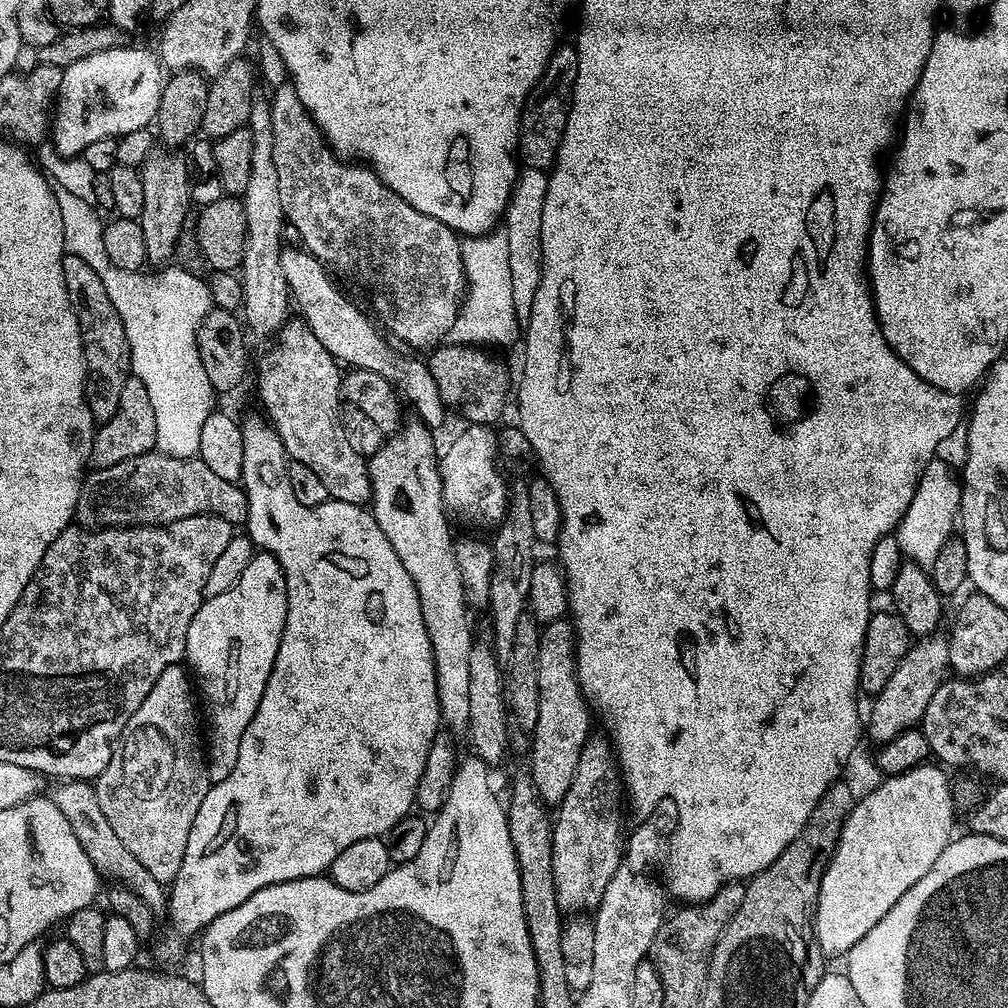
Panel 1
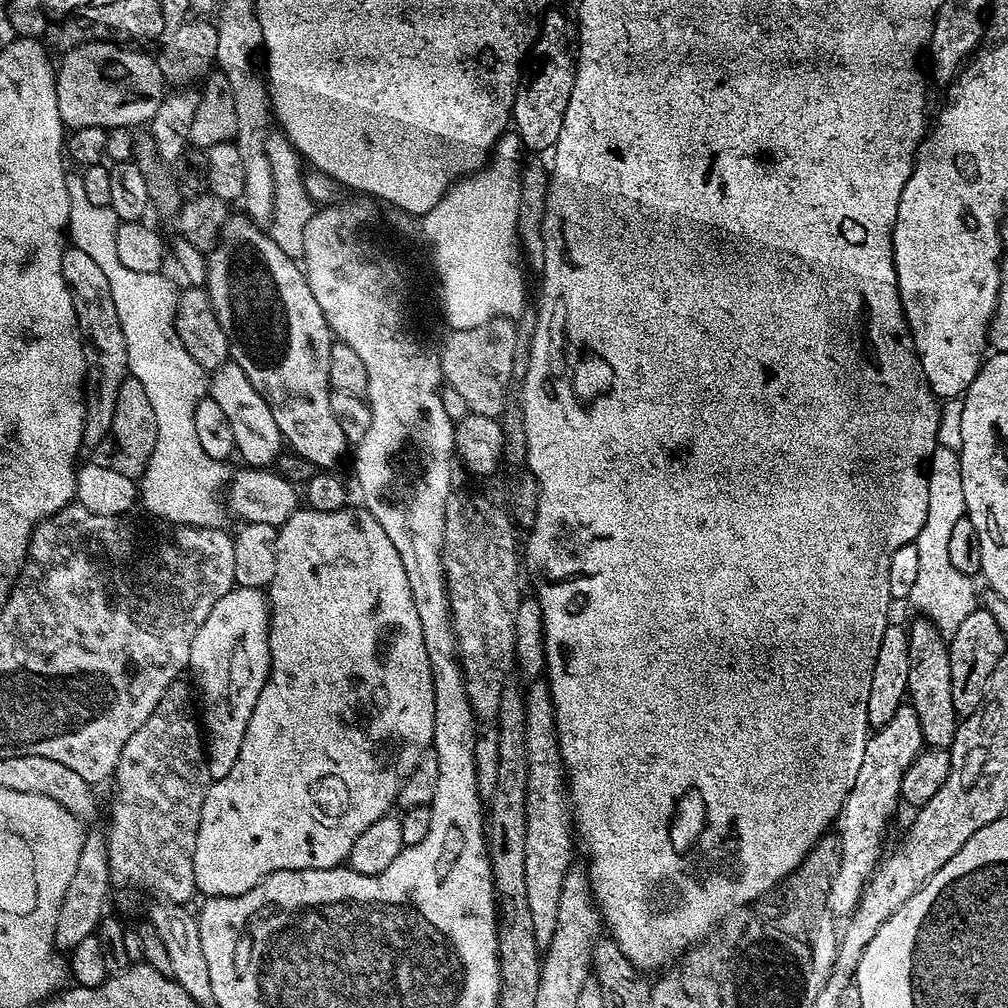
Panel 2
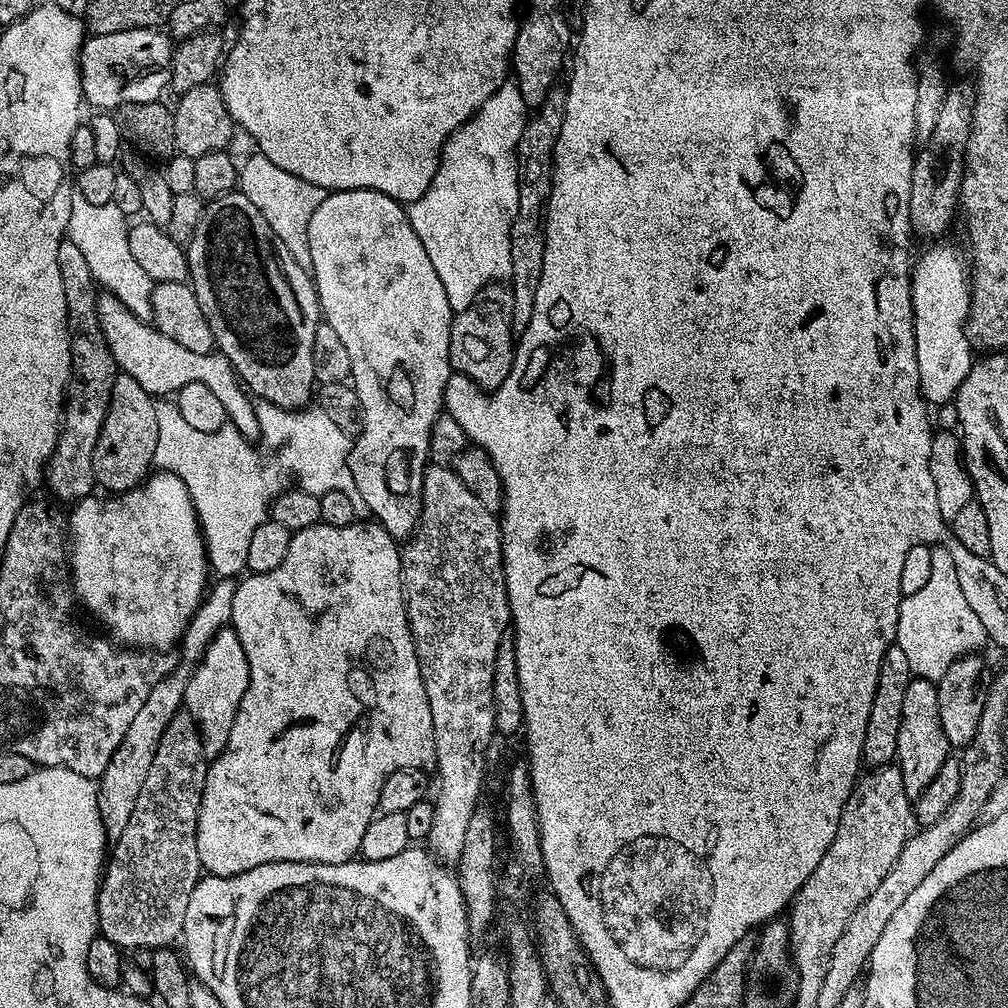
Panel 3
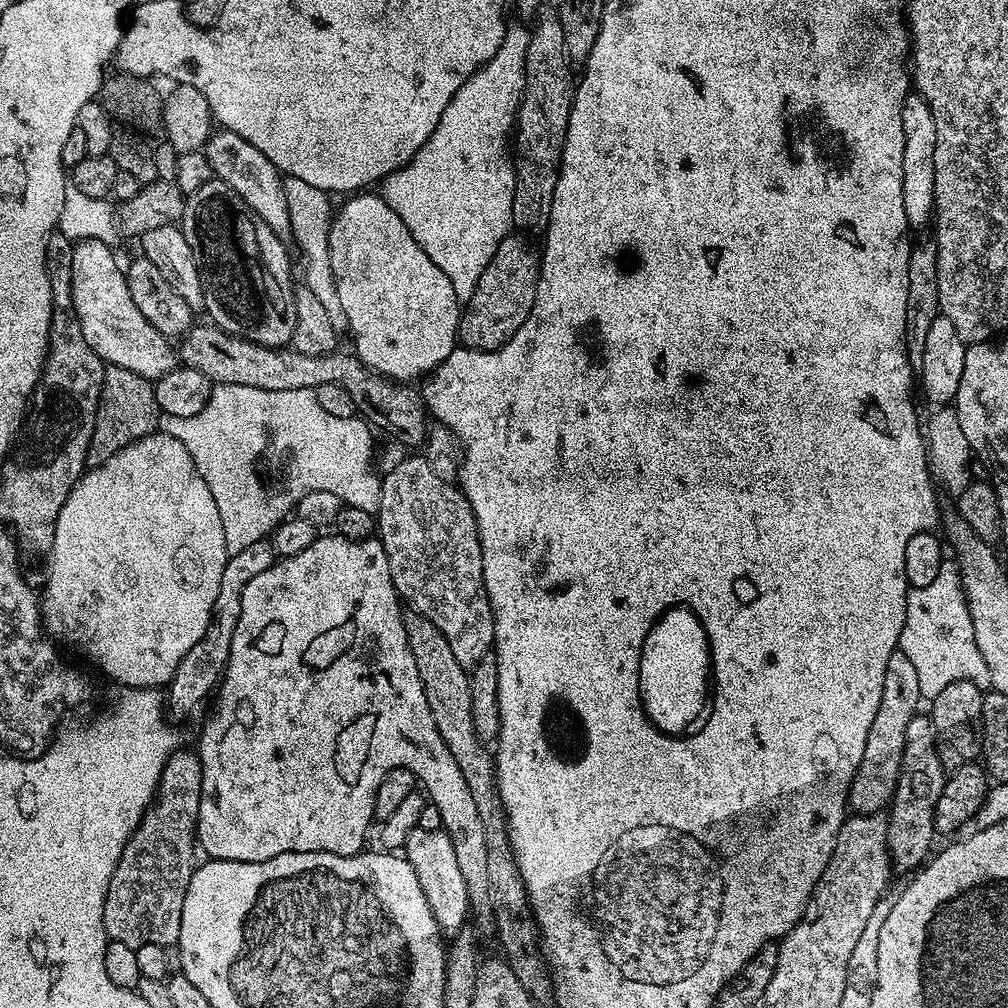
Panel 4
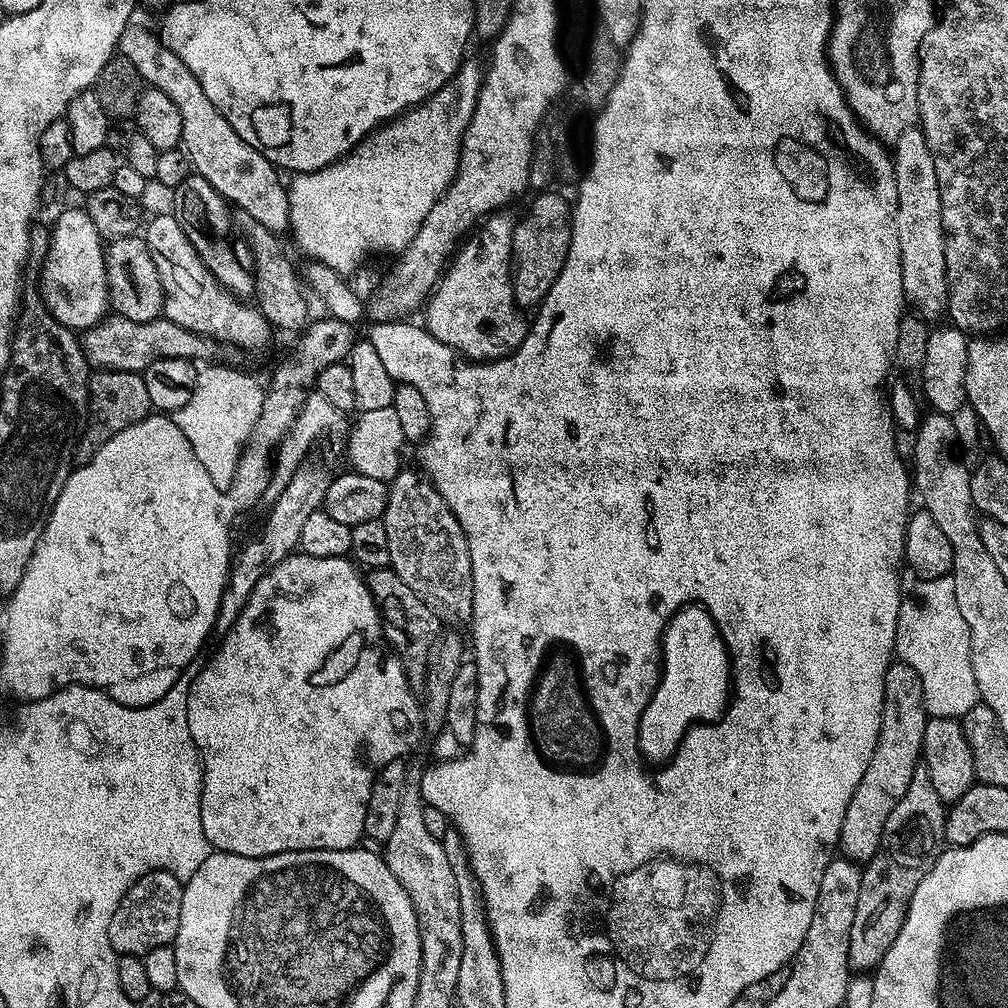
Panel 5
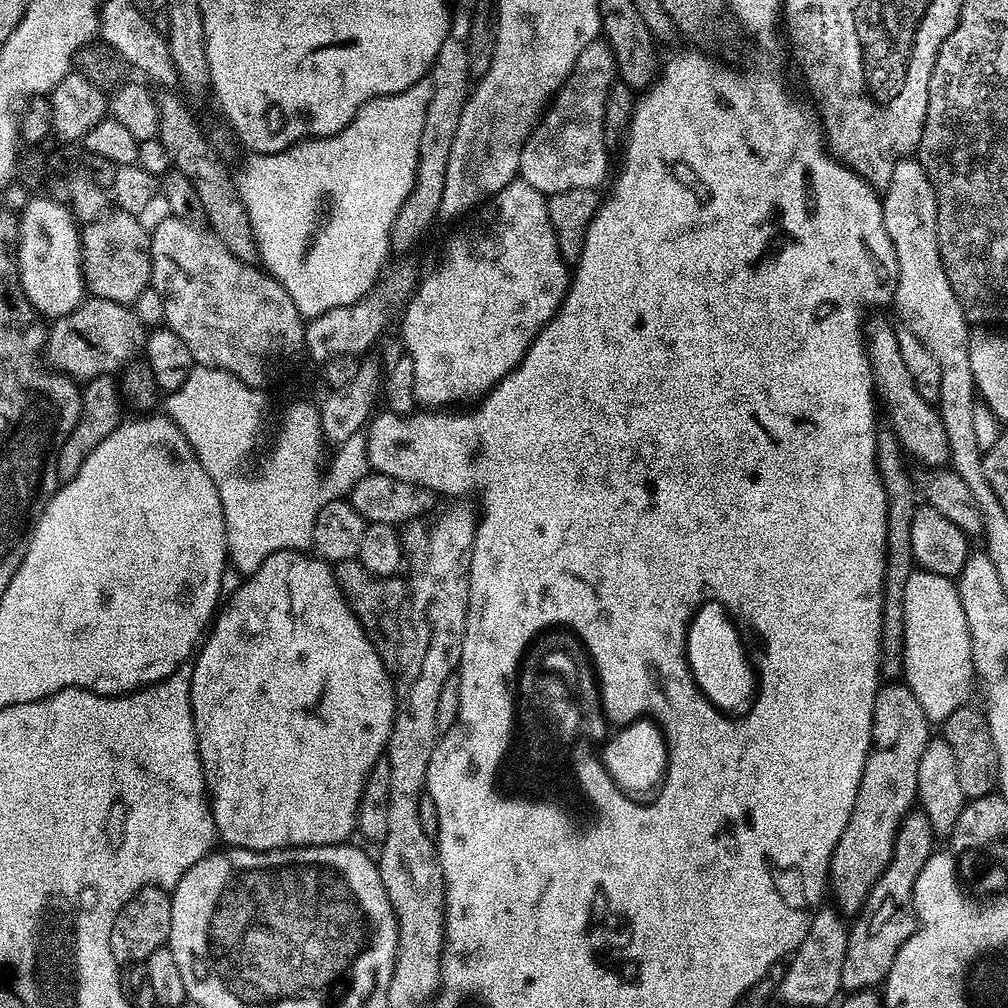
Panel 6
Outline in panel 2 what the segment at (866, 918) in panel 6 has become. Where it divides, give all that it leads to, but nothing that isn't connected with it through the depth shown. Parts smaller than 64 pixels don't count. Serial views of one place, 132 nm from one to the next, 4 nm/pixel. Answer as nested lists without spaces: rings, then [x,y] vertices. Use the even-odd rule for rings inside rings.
[[[916,618],[908,628],[908,653],[910,678],[906,700],[912,705],[914,714],[918,714],[924,744],[930,748],[949,749],[956,733],[958,717],[950,698],[950,658],[945,637],[931,620]]]

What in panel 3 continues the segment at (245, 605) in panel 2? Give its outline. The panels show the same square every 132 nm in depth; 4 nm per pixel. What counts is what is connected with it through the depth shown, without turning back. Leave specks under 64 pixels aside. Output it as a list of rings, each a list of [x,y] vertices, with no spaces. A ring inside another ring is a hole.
[[[231,626],[223,628],[210,642],[203,658],[196,663],[192,677],[186,682],[186,694],[182,705],[183,711],[188,712],[190,718],[194,718],[194,722],[198,726],[200,741],[204,747],[204,756],[208,761],[215,760],[226,750],[226,742],[230,738],[230,726],[234,726],[234,718],[238,714],[238,708],[246,694],[249,682],[250,666],[246,662],[246,650],[242,648],[242,642],[235,629]]]

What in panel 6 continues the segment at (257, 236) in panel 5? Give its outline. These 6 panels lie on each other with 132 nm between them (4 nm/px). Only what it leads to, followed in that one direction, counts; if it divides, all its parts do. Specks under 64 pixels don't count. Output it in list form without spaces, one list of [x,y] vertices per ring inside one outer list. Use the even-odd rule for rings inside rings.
[[[172,90],[161,92],[164,93],[159,94],[156,101],[160,119],[158,139],[162,142],[162,146],[166,146],[166,150],[170,150],[173,169],[186,174],[190,186],[194,186],[198,194],[198,202],[202,202],[203,219],[207,227],[228,247],[230,254],[234,254],[247,264],[256,264],[260,259],[258,246],[254,242],[254,234],[250,230],[250,218],[246,214],[246,208],[242,206],[242,198],[236,189],[233,173],[231,171],[228,173],[227,166],[212,149],[211,142],[200,133],[199,126],[183,102],[172,93]]]

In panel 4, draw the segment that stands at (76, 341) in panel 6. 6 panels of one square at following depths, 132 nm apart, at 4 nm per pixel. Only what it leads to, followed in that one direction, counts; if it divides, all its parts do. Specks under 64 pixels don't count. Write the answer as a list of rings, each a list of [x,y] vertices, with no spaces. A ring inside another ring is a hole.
[[[193,325],[178,346],[181,365],[205,374],[215,384],[256,386],[262,390],[315,389],[339,384],[350,394],[357,413],[375,429],[392,432],[404,446],[421,447],[427,437],[428,411],[423,395],[411,385],[379,376],[356,357],[355,353],[337,350],[330,355],[306,355],[293,348],[275,349],[232,336],[216,325]]]

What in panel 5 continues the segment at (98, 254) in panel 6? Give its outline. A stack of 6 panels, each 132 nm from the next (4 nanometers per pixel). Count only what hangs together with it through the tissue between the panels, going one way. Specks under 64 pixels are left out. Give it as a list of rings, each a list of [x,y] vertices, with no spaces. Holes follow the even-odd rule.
[[[137,234],[111,241],[104,249],[104,261],[110,308],[115,315],[142,323],[148,323],[162,316],[164,311],[162,282],[158,278],[154,258],[150,258],[150,250],[143,235]]]

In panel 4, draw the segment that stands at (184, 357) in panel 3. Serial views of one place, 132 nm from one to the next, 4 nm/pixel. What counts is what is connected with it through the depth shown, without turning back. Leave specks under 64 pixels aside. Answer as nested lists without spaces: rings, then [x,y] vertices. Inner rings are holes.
[[[82,240],[73,247],[72,250],[72,297],[74,298],[74,310],[78,314],[78,322],[82,326],[82,334],[86,337],[86,342],[98,354],[105,365],[113,364],[122,366],[122,370],[134,370],[147,380],[156,381],[162,378],[171,368],[177,367],[178,352],[171,344],[169,337],[164,336],[146,318],[142,318],[138,306],[134,306],[134,298],[130,298],[128,289],[128,277],[125,269],[120,268],[116,261],[116,256],[112,253],[113,249],[104,244],[101,240]]]

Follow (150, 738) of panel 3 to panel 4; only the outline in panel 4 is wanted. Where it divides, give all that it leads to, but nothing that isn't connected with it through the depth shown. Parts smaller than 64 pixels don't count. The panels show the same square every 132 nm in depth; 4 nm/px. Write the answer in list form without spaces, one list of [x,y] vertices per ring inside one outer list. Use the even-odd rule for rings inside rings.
[[[268,538],[249,539],[247,544],[229,555],[226,570],[222,570],[222,582],[218,585],[218,598],[214,598],[210,626],[206,630],[206,634],[202,634],[202,638],[198,638],[198,642],[194,642],[194,646],[187,652],[186,658],[182,658],[182,662],[178,662],[178,670],[174,670],[174,678],[166,686],[166,708],[171,715],[172,712],[176,716],[190,715],[208,695],[209,699],[217,691],[220,681],[224,678],[224,671],[230,658],[230,642],[234,638],[234,630],[238,626],[238,618],[242,612],[242,592],[246,590],[246,586],[257,574],[262,574],[262,570],[266,570],[271,564],[276,563],[277,559],[276,549],[273,548],[272,541]]]

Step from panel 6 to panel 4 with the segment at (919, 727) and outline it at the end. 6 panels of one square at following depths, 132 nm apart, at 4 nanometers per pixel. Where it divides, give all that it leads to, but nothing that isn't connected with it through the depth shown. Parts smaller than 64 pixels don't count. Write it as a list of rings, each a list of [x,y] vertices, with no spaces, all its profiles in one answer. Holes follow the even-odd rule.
[[[897,651],[890,654],[890,662],[886,662],[886,678],[882,678],[882,702],[878,702],[878,714],[874,714],[874,722],[870,725],[870,735],[866,738],[866,750],[862,750],[862,762],[858,762],[858,770],[848,787],[847,807],[857,816],[875,816],[883,813],[891,805],[892,796],[898,786],[898,774],[902,770],[902,750],[906,747],[906,726],[921,711],[922,697],[919,692],[918,673],[906,654]]]

